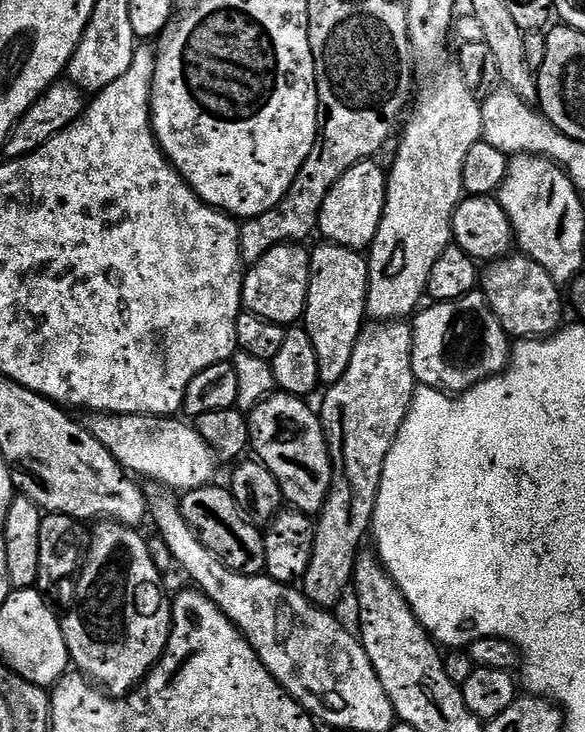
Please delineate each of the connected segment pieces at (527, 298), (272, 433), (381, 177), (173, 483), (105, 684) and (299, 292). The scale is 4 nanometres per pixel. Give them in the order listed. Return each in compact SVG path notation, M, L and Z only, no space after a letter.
M516 254L511 258L501 258L489 263L482 272L482 288L484 296L496 315L496 320L509 332L520 340L533 338L547 338L560 331L564 316L564 304L560 301L561 289L550 276L546 274L538 262L529 260L523 254Z
M273 394L263 400L250 413L250 448L255 459L265 464L276 479L285 501L297 512L313 514L328 500L334 465L324 425L319 415L304 404L301 397L287 394Z
M372 158L358 162L346 170L346 174L342 174L326 194L318 225L319 235L324 235L325 241L340 244L343 248L371 249L382 222L384 203L388 200L388 177L385 169L380 169L376 162Z
M96 414L91 418L92 436L106 446L125 473L136 478L145 476L148 480L157 480L168 488L180 488L181 493L213 483L217 457L191 423L183 424L180 418L139 414Z
M100 522L96 526L96 532L94 528L90 536L90 547L82 571L75 581L76 605L68 617L63 617L62 627L71 663L75 667L77 664L81 668L77 669L95 681L109 697L123 698L147 677L164 655L164 648L168 645L170 620L165 613L164 616L160 613L163 608L165 611L166 600L164 604L164 592L156 585L160 576L148 553L147 542L139 536L141 533L115 522Z
M296 242L275 244L242 276L242 304L254 316L285 326L303 321L310 282L309 249Z

